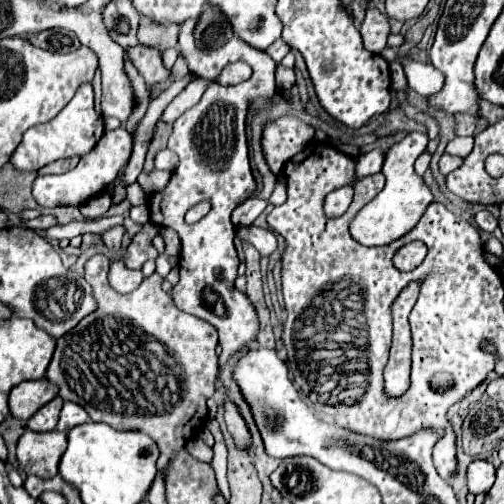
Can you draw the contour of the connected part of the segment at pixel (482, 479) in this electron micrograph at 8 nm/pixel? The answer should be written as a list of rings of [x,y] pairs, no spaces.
[[[475,459],[469,465],[469,469],[467,469],[467,485],[469,485],[469,491],[473,495],[487,493],[491,489],[491,485],[495,483],[495,471],[497,469],[489,461]]]

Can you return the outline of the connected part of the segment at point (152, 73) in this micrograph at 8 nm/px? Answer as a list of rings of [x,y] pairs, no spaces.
[[[137,45],[137,47],[129,49],[129,59],[137,67],[137,71],[145,77],[145,81],[147,81],[149,87],[153,87],[155,83],[167,79],[167,75],[169,75],[169,71],[163,67],[159,49]]]

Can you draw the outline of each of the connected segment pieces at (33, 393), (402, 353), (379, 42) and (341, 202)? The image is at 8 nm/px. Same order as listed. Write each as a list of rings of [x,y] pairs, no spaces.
[[[45,377],[35,381],[23,381],[17,387],[13,387],[9,395],[11,415],[27,421],[37,409],[41,409],[57,395],[59,395],[59,389],[55,389],[55,385],[51,385],[51,381],[47,381]]]
[[[411,283],[393,303],[393,345],[387,367],[383,371],[385,395],[401,397],[409,389],[411,371],[411,331],[409,331],[409,311],[417,299],[419,285]]]
[[[367,3],[365,21],[361,25],[361,37],[365,49],[379,54],[386,47],[389,33],[391,33],[389,19],[373,3]]]
[[[343,187],[343,189],[337,189],[337,191],[329,193],[327,199],[325,199],[325,213],[329,217],[339,217],[341,213],[347,211],[351,199],[353,199],[353,189],[351,187]]]

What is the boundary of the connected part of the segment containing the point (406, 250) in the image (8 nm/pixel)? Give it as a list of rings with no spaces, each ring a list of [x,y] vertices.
[[[409,243],[397,251],[397,255],[393,259],[395,267],[399,271],[411,271],[417,265],[421,265],[421,261],[425,259],[425,253],[427,253],[427,247],[423,243]]]

